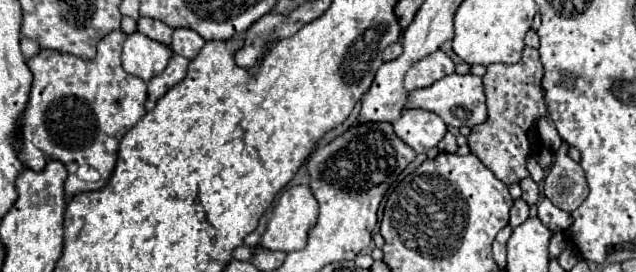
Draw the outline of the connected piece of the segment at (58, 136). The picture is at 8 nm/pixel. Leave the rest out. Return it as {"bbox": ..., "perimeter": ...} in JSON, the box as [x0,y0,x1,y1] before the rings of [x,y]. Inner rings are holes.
{"bbox":[17,30,147,196],"perimeter":[[[121,30],[115,34],[107,34],[107,38],[103,38],[103,42],[99,42],[97,56],[91,62],[83,62],[81,58],[75,58],[71,54],[59,54],[53,50],[41,50],[35,58],[31,58],[27,62],[33,72],[33,86],[29,92],[29,102],[25,106],[25,112],[19,116],[19,122],[17,122],[17,126],[19,126],[17,156],[31,170],[41,170],[51,158],[61,160],[69,172],[69,178],[65,180],[67,196],[75,196],[77,192],[83,192],[83,190],[101,190],[105,186],[105,182],[109,180],[109,176],[115,168],[119,140],[145,114],[147,84],[143,80],[127,74],[119,60],[125,38],[127,38],[127,34]],[[81,164],[89,164],[91,168],[99,170],[101,180],[99,182],[79,180],[75,172]]]}

